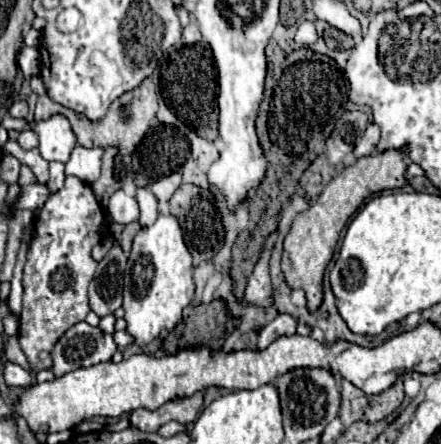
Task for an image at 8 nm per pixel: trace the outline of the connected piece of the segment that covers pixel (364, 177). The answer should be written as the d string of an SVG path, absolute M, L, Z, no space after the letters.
M399 148L387 152L373 152L369 156L359 158L353 166L347 166L339 176L335 176L321 192L317 202L307 210L301 212L293 224L289 234L285 236L285 250L283 250L283 274L289 288L305 288L307 294L307 308L313 312L319 308L323 300L323 274L325 268L335 252L337 240L349 218L357 212L365 198L375 192L401 188L407 184L407 152L399 152Z

